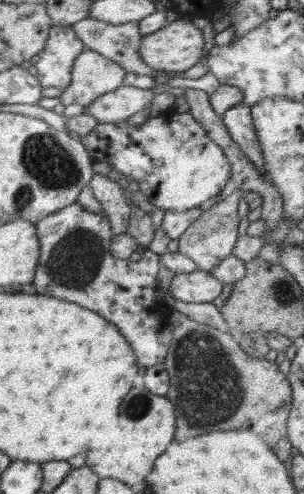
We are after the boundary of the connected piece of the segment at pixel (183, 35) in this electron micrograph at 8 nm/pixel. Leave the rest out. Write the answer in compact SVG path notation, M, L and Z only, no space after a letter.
M176 18L153 34L145 34L139 53L153 69L185 72L203 56L205 38L201 29L188 20Z

